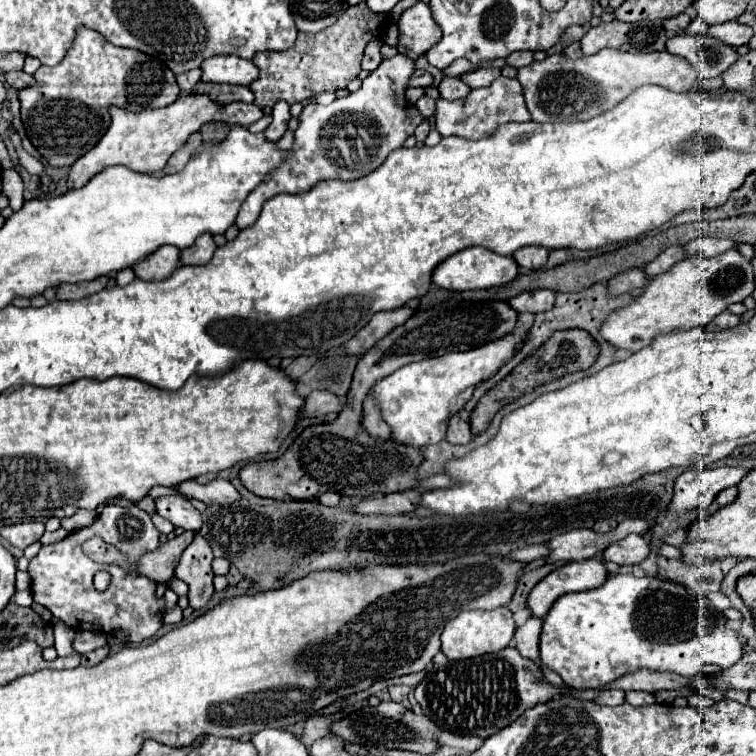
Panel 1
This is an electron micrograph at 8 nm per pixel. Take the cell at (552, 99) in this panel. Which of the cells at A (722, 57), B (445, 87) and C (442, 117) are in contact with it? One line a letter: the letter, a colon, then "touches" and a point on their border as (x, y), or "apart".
A: touches (685, 61)
B: apart
C: touches (523, 98)

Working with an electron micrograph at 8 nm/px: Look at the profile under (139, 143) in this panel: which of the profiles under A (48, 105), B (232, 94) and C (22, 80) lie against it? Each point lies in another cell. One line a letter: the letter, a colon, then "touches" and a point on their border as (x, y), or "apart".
A: touches (154, 107)
B: touches (217, 102)
C: apart

